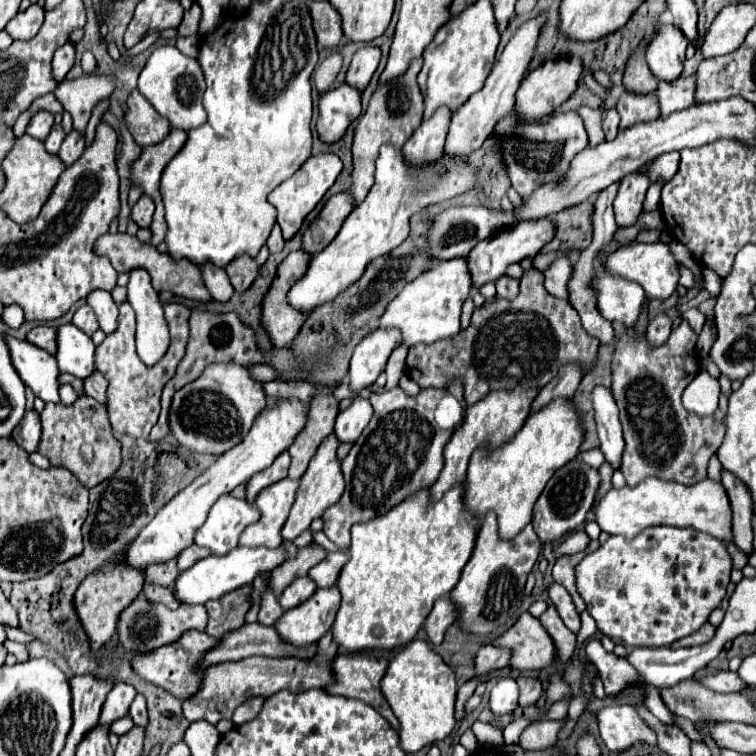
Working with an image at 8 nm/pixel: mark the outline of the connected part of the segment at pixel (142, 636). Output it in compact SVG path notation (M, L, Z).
M139 594L139 598L135 598L125 612L121 612L119 618L119 644L125 652L149 652L153 648L159 648L161 644L169 644L169 640L177 640L177 636L181 636L181 632L185 630L205 630L207 626L207 610L205 606L197 604L181 604L177 610L169 610L163 604L149 604L145 600L143 594Z

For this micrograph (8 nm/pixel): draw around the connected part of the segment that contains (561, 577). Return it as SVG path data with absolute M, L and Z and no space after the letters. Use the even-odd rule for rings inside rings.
M591 540L591 544L587 546L587 550L577 552L577 554L571 554L571 556L561 556L561 558L557 558L557 562L555 562L555 566L553 566L553 580L555 580L557 584L561 584L561 586L571 594L571 598L573 598L573 602L575 602L575 606L577 606L579 612L585 610L585 602L583 602L581 594L577 592L575 568L577 568L577 564L587 556L587 552L593 552L593 550L597 550L597 548L599 548L599 540Z

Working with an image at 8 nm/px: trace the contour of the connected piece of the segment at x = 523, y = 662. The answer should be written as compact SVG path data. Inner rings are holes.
M529 612L521 614L513 628L509 628L501 638L491 644L511 648L513 660L509 662L509 666L517 670L541 670L555 664L557 660L553 638L547 634L539 618L531 616Z

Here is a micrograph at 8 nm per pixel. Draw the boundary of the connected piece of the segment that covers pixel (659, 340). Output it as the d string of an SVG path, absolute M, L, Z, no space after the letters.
M659 314L655 320L649 322L645 338L647 338L649 346L657 348L657 346L661 346L661 344L667 342L669 334L671 334L671 318L667 314Z

